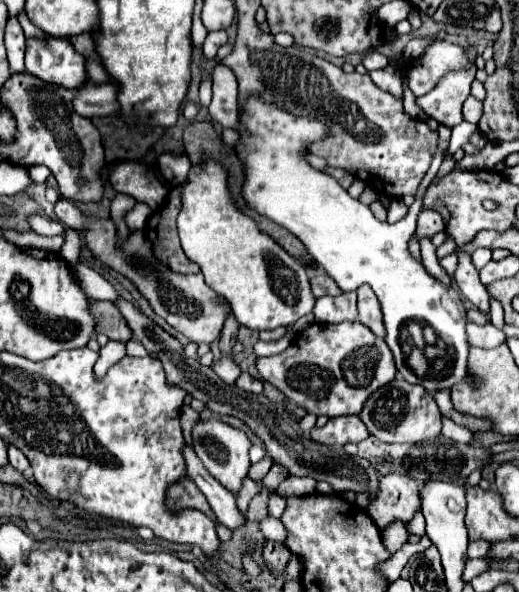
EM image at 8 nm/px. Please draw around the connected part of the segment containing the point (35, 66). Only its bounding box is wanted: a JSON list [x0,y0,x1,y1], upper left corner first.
[26,38,88,90]

